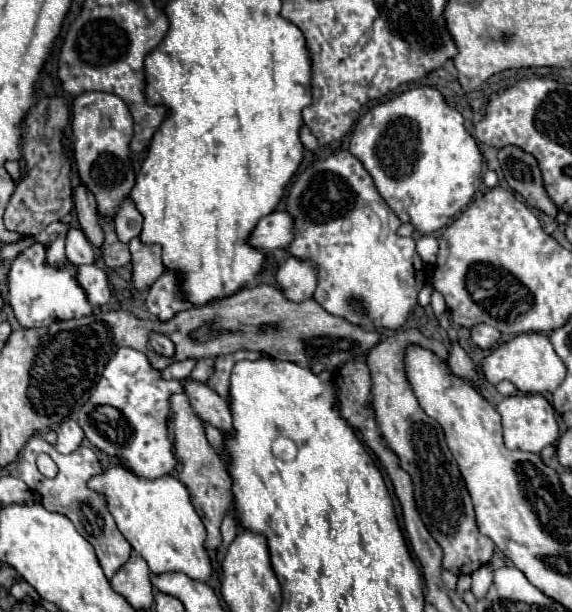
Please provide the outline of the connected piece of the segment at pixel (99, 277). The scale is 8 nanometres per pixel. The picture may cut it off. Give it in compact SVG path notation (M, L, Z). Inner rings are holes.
M89 264L89 266L75 266L75 278L81 288L85 288L85 296L91 306L99 308L109 302L111 298L111 284L109 276L103 268Z

